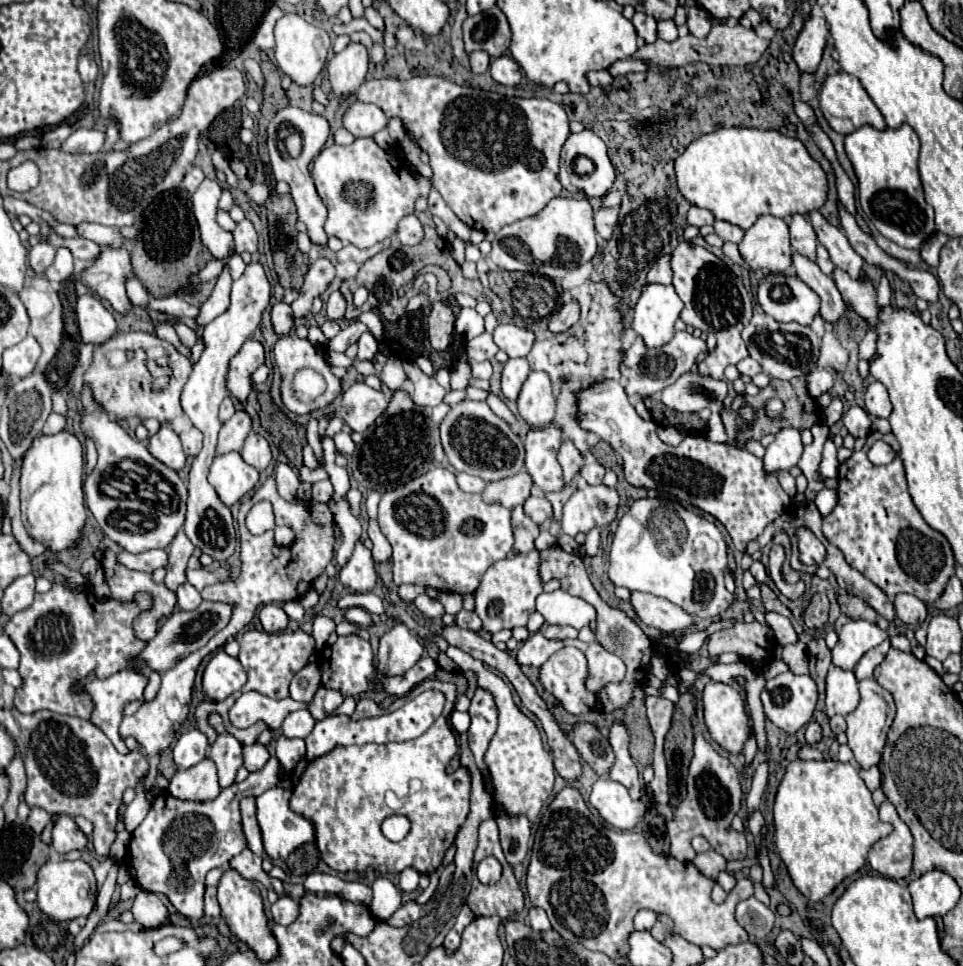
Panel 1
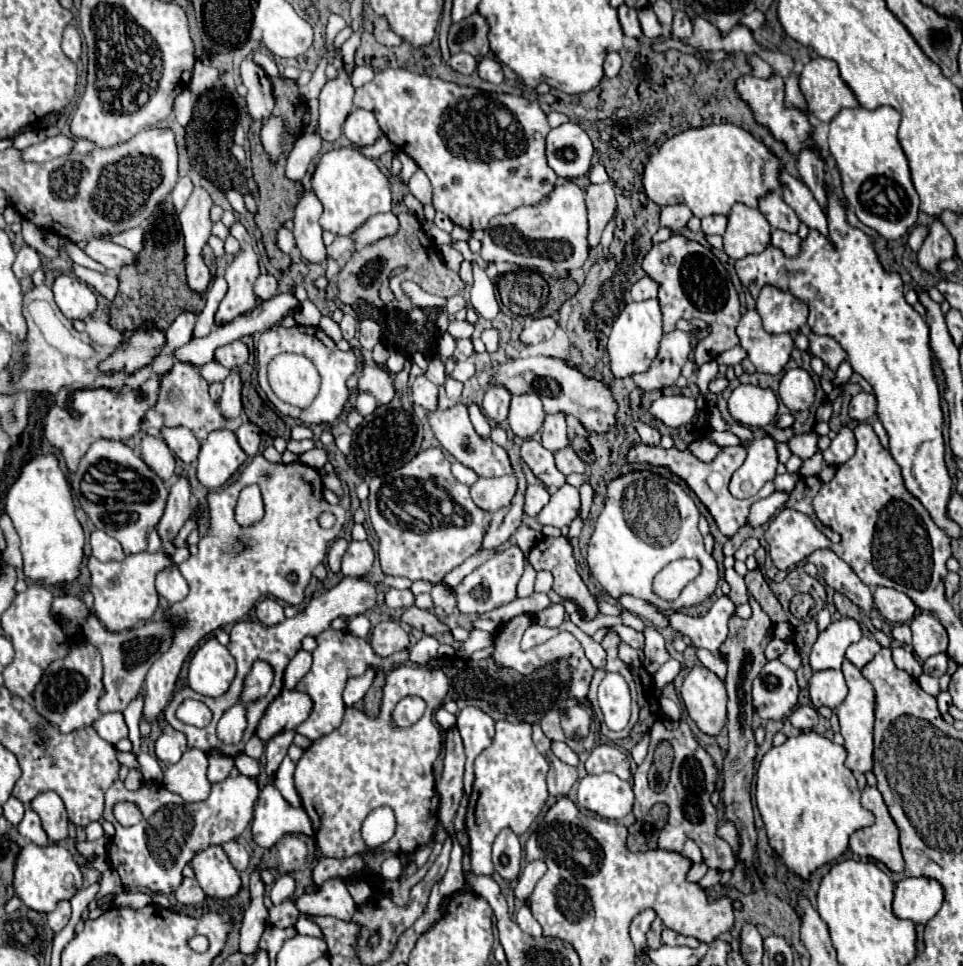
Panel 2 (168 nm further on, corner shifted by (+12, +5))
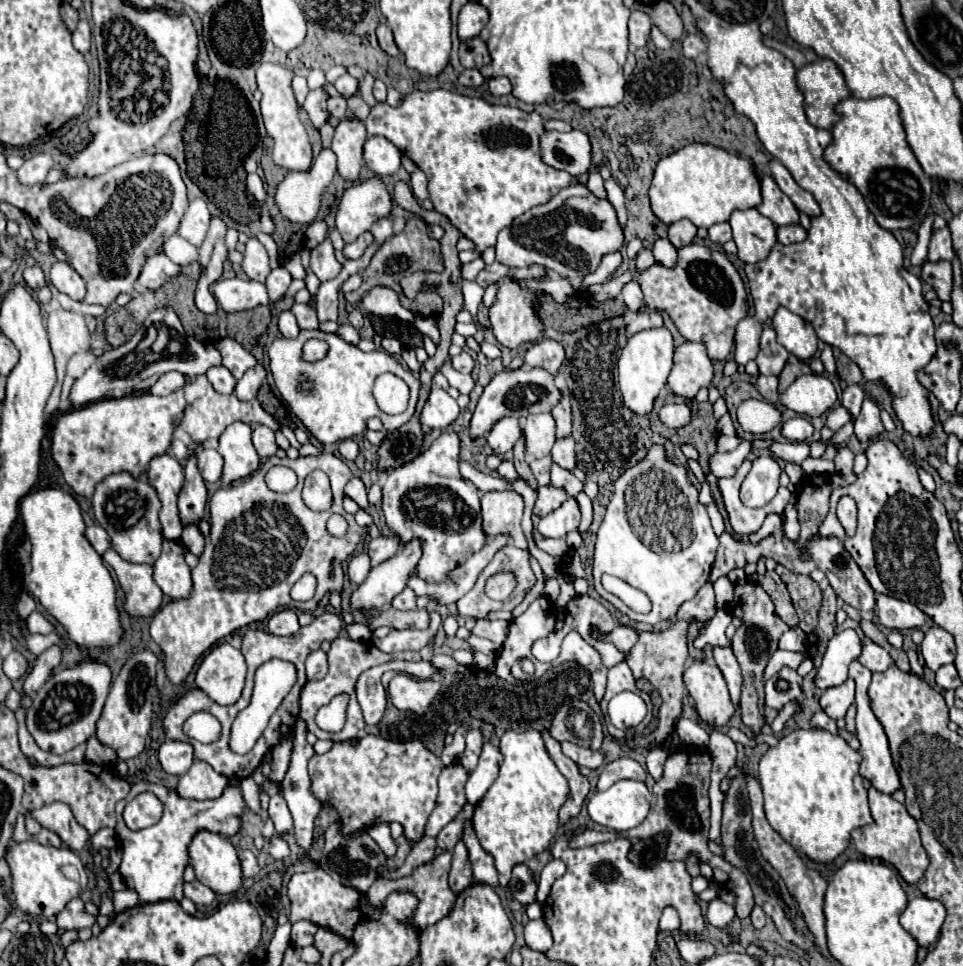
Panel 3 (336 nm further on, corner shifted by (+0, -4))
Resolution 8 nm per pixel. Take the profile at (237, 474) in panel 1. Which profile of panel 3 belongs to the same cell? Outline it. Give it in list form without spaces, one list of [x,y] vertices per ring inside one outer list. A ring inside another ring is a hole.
[[[232,423],[222,435],[218,453],[224,459],[224,471],[222,471],[222,485],[230,485],[238,479],[248,477],[260,467],[260,457],[252,445],[250,439],[250,425],[246,423]]]

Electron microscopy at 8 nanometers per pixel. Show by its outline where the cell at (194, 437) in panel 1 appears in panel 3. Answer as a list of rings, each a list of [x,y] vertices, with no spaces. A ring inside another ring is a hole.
[[[202,449],[196,453],[196,461],[198,461],[198,469],[202,473],[202,477],[210,483],[218,481],[222,475],[222,459],[220,453],[216,449]]]

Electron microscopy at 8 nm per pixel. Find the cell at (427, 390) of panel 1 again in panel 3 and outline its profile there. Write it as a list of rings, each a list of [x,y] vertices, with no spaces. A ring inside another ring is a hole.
[[[432,387],[430,397],[422,409],[420,421],[430,429],[444,429],[458,417],[458,413],[460,409],[456,399],[452,399],[444,389]]]

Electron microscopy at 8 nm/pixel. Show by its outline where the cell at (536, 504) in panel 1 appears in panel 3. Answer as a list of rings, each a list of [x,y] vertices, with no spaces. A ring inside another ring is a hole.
[[[552,485],[540,487],[538,489],[538,499],[534,503],[534,515],[546,517],[548,513],[556,511],[566,499],[568,499],[568,495],[564,491],[560,491],[558,487],[552,487]]]

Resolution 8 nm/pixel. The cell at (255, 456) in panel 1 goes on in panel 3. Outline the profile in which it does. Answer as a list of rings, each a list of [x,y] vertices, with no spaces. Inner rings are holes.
[[[256,425],[254,431],[252,431],[252,441],[254,441],[254,447],[256,447],[256,453],[260,457],[272,457],[278,449],[276,445],[276,439],[274,439],[274,431],[270,427],[264,427],[264,425]]]

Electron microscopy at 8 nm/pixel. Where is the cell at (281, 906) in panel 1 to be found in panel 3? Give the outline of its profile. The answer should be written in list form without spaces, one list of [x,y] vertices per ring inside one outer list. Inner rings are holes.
[[[296,921],[292,923],[292,945],[298,945],[298,947],[306,947],[306,945],[312,945],[314,943],[314,935],[316,935],[316,925],[310,923],[310,921]]]

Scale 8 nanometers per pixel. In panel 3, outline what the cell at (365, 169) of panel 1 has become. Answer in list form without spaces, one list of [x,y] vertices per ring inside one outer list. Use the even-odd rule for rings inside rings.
[[[376,175],[376,177],[370,177],[370,179],[354,183],[352,187],[348,187],[342,193],[342,197],[338,201],[338,207],[336,207],[336,229],[340,231],[344,241],[352,243],[364,231],[370,231],[372,225],[378,219],[384,219],[384,217],[390,217],[390,215],[392,215],[392,197],[388,193],[386,183]]]

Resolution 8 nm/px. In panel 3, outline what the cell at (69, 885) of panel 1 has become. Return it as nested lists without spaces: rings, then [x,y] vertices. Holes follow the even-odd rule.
[[[32,839],[32,841],[24,841],[24,843],[18,843],[8,849],[8,865],[12,869],[14,901],[20,909],[30,913],[32,917],[50,919],[50,917],[58,915],[70,899],[80,897],[80,893],[82,893],[82,883],[74,883],[62,875],[62,865],[74,865],[76,869],[80,869],[80,873],[84,871],[82,861],[78,859],[78,855],[72,849],[46,847],[46,845],[36,843],[36,839]]]

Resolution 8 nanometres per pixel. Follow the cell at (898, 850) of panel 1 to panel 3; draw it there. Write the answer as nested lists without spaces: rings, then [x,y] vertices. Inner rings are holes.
[[[874,787],[868,789],[868,801],[870,801],[870,811],[872,811],[874,823],[854,829],[852,843],[856,845],[858,853],[862,853],[864,857],[882,859],[884,863],[894,865],[906,883],[916,883],[928,867],[928,855],[920,843],[916,821],[908,815],[908,811],[904,809],[902,803],[894,801],[886,793],[876,791]]]

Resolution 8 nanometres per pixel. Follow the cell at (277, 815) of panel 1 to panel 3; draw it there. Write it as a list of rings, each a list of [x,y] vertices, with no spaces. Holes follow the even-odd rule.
[[[274,835],[270,839],[270,855],[274,859],[286,859],[290,855],[290,847],[288,847],[288,843],[280,835]]]

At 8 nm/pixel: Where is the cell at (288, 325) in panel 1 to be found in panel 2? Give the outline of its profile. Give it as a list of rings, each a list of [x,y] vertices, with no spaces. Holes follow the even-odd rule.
[[[260,274],[258,280],[256,280],[256,286],[254,286],[254,294],[262,300],[270,300],[274,298],[278,292],[278,282],[272,274]]]

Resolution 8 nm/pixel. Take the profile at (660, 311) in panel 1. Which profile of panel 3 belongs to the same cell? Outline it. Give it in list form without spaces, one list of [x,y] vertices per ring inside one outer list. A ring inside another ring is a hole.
[[[666,327],[644,329],[628,339],[618,359],[620,391],[628,409],[632,409],[638,415],[646,415],[652,411],[654,399],[660,393],[660,389],[666,385],[666,379],[672,371],[672,353],[674,353],[674,341],[672,333]]]

